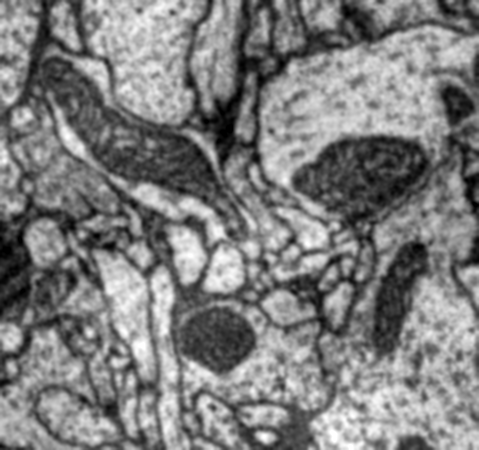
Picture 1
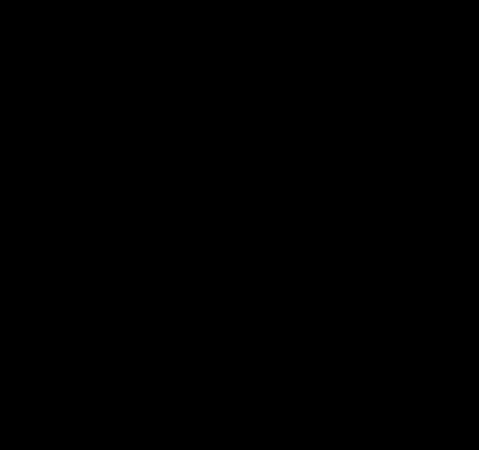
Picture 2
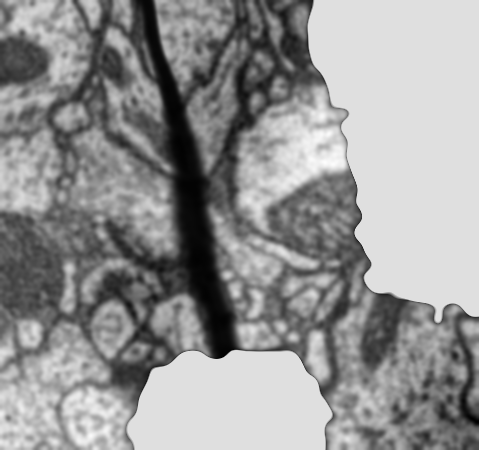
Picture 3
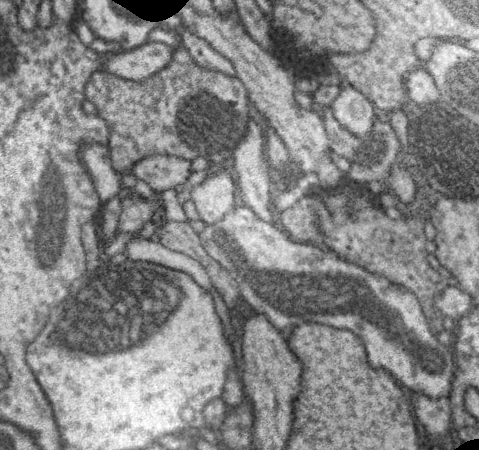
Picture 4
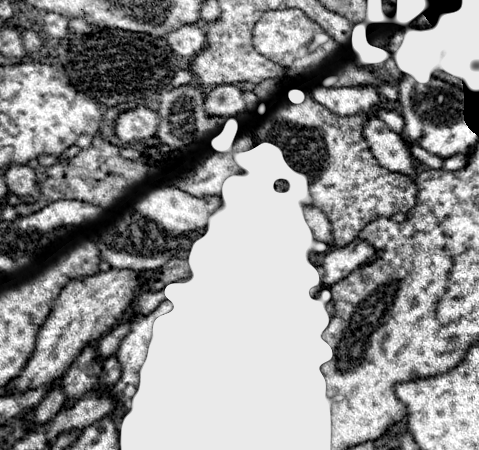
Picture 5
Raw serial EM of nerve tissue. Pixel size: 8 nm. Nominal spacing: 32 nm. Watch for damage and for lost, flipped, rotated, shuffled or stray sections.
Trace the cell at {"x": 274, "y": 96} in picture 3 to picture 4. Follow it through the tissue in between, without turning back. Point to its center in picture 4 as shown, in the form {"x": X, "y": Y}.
{"x": 212, "y": 413}

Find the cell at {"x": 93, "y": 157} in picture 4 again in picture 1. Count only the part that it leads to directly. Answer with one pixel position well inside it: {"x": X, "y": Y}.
{"x": 335, "y": 306}

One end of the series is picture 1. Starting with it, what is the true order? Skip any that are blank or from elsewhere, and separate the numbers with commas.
1, 5, 4, 3

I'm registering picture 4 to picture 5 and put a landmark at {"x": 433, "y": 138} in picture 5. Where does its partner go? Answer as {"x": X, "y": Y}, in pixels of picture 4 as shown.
{"x": 115, "y": 25}

